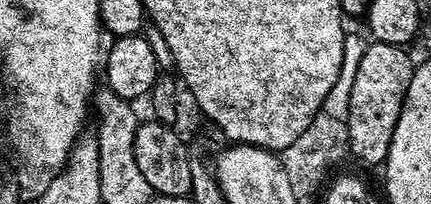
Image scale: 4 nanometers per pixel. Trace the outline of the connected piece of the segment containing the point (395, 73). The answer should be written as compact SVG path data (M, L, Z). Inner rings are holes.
M373 41L356 62L352 87L348 90L348 149L351 157L368 166L379 167L387 162L390 140L402 112L406 92L410 88L414 61L403 46Z

